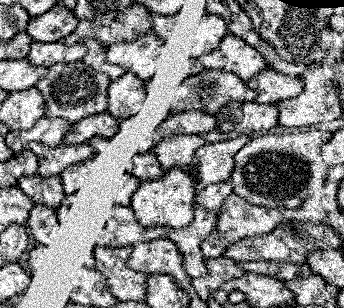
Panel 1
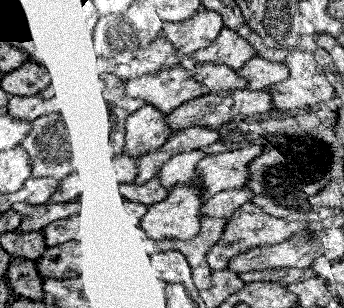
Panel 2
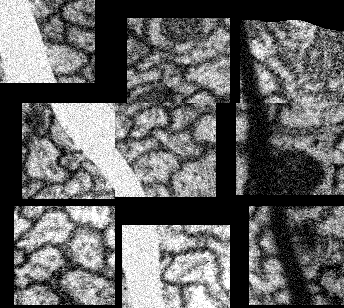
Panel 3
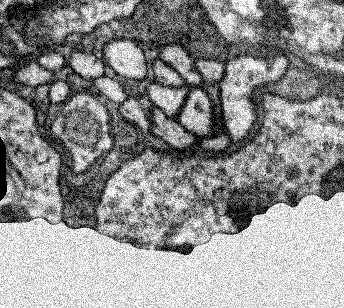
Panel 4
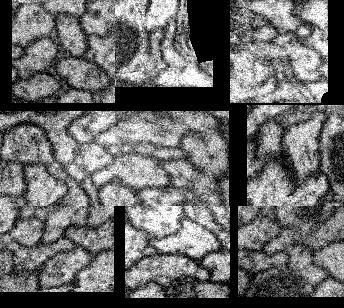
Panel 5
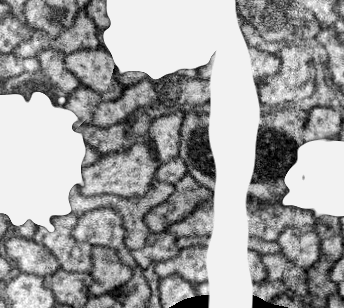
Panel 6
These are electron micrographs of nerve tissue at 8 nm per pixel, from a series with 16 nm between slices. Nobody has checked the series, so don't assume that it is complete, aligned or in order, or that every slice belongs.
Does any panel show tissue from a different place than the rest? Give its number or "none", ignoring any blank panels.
4

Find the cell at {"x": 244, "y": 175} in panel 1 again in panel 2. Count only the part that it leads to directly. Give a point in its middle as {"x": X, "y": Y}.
{"x": 292, "y": 156}

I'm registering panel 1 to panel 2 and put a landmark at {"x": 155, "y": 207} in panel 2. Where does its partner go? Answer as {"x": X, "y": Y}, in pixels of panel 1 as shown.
{"x": 150, "y": 184}

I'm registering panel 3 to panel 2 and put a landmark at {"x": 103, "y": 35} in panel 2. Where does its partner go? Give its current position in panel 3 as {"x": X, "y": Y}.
{"x": 160, "y": 27}

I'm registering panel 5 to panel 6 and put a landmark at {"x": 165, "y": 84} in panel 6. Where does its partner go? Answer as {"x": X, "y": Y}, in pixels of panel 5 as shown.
{"x": 177, "y": 285}

